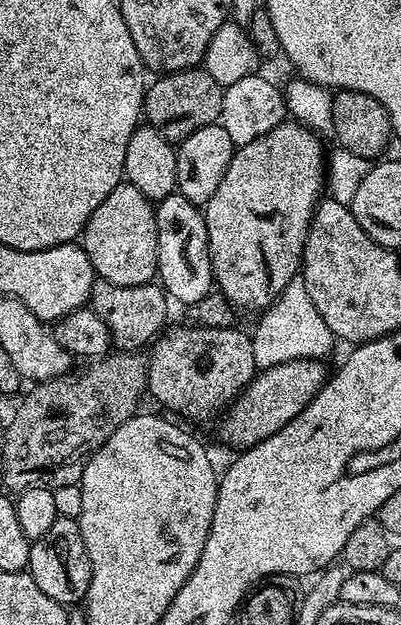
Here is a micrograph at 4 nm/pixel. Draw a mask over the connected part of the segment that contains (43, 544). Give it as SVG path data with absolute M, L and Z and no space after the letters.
M59 517L52 528L40 539L30 543L30 578L44 591L44 595L56 599L56 603L74 607L77 603L85 602L88 587L92 583L92 563L88 559L88 547L84 547L84 535L80 535L77 521L67 517Z

